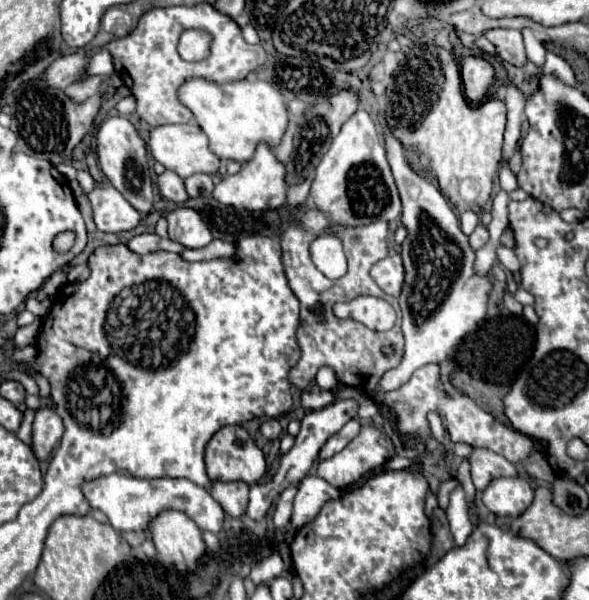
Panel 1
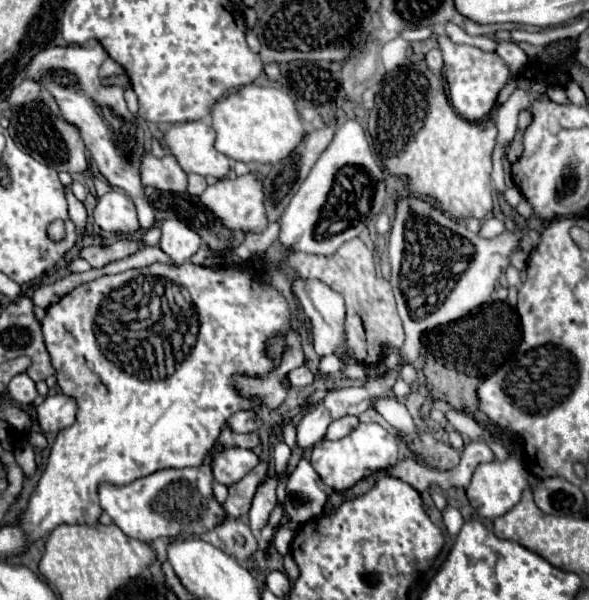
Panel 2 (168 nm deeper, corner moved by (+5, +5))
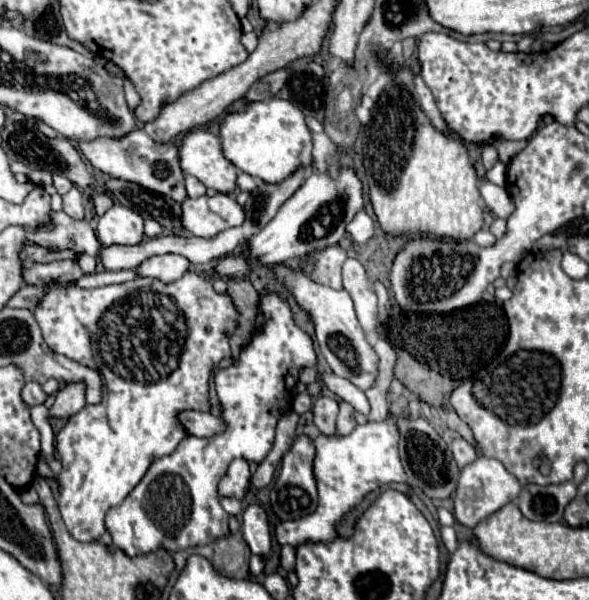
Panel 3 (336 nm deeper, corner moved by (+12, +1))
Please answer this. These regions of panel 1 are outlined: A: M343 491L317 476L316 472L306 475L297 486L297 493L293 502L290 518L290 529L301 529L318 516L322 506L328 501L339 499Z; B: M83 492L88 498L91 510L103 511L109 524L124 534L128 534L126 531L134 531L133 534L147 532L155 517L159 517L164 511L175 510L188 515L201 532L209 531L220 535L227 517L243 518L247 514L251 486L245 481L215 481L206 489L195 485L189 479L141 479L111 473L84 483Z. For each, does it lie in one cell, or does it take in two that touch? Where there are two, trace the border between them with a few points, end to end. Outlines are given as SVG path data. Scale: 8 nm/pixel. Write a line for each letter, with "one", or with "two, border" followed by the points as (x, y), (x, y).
A: one
B: two, border (209, 489), (211, 496), (224, 511), (226, 517)

